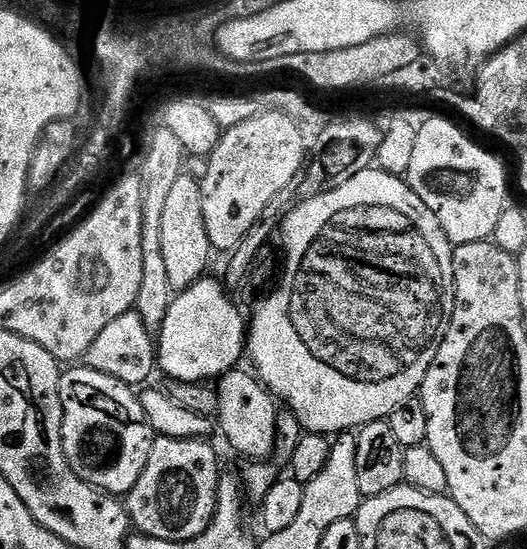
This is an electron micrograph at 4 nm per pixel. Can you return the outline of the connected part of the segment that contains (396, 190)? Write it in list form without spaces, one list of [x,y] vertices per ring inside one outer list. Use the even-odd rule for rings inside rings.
[[[371,166],[360,174],[348,178],[348,182],[344,182],[339,188],[321,192],[318,196],[305,197],[293,205],[282,218],[280,237],[282,236],[282,248],[286,251],[286,269],[282,272],[282,281],[279,282],[278,289],[255,310],[254,317],[249,317],[248,360],[250,358],[254,363],[253,371],[270,389],[270,395],[281,401],[289,411],[294,412],[296,418],[300,418],[306,432],[319,432],[322,436],[333,437],[335,434],[361,430],[365,424],[387,419],[392,410],[396,410],[396,406],[401,406],[403,402],[413,400],[419,395],[424,378],[428,374],[428,366],[432,366],[432,358],[436,358],[436,350],[440,350],[444,342],[454,313],[455,245],[451,244],[443,229],[432,236],[376,236],[376,232],[366,230],[362,220],[362,212],[366,212],[368,214],[366,224],[374,224],[372,214],[376,214],[378,208],[386,210],[384,200],[388,202],[414,200],[417,196],[401,175],[393,176],[390,172],[381,172],[378,166]]]

